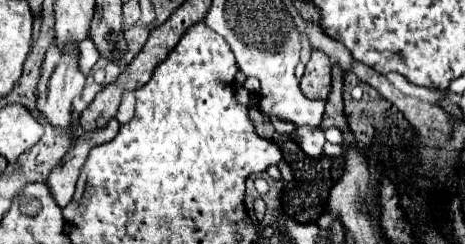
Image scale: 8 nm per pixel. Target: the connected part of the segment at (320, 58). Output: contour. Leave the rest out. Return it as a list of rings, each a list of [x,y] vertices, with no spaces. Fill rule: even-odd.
[[[313,53],[309,63],[305,65],[305,73],[301,77],[301,91],[309,99],[327,99],[331,91],[331,67],[329,57],[323,53]]]

